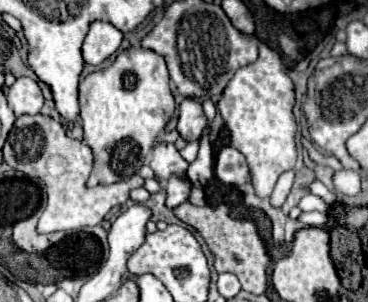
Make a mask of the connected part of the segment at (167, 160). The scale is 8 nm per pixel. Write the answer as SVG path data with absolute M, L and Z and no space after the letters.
M158 143L152 149L150 169L156 173L158 181L168 181L176 173L186 173L188 161L180 155L174 143Z

